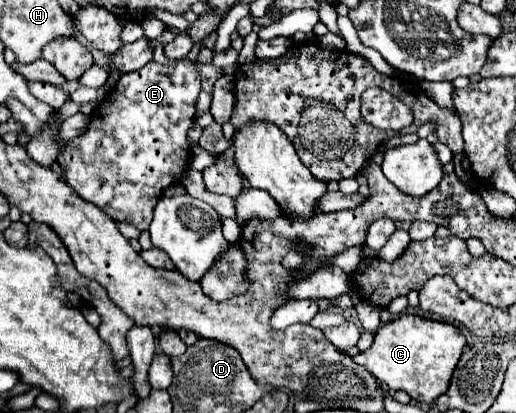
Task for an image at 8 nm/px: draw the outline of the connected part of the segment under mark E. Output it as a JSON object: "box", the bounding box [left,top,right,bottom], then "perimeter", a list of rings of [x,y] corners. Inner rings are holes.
{"box":[60,60,200,230],"perimeter":[[[182,60],[174,66],[162,66],[162,64],[156,64],[156,62],[150,62],[148,66],[144,66],[142,70],[136,70],[136,72],[130,72],[130,74],[122,74],[122,78],[116,82],[114,90],[100,102],[100,106],[94,108],[92,112],[92,118],[90,118],[90,124],[88,124],[88,130],[74,138],[72,140],[72,148],[64,152],[64,156],[60,156],[60,164],[66,168],[66,182],[88,202],[96,204],[100,210],[104,210],[108,216],[116,218],[116,220],[126,220],[126,222],[132,222],[134,226],[138,226],[140,230],[148,230],[150,222],[152,222],[152,210],[158,202],[158,198],[162,196],[162,190],[170,184],[178,184],[188,168],[188,156],[190,156],[190,146],[188,146],[188,140],[186,140],[186,132],[188,128],[194,124],[194,116],[196,116],[196,98],[200,94],[200,72],[196,70],[196,64],[194,62],[188,62],[188,60]],[[162,68],[172,68],[172,72],[162,72]],[[92,178],[100,182],[100,186],[92,186]]]}

